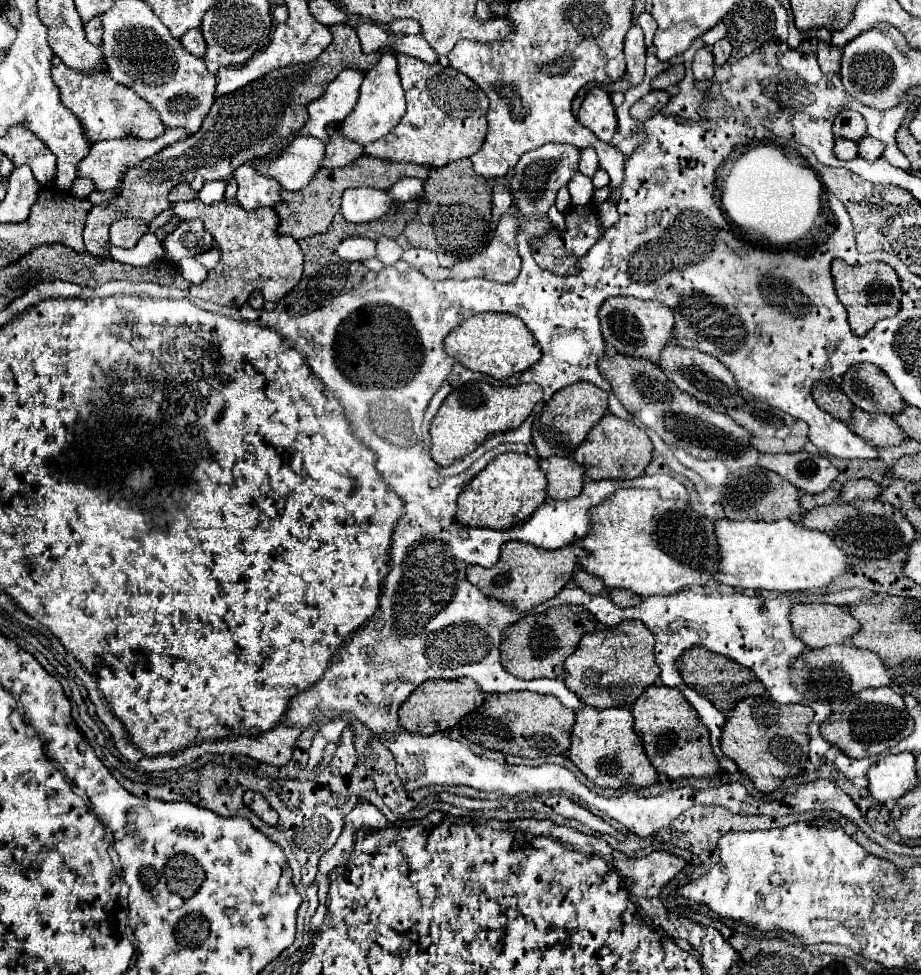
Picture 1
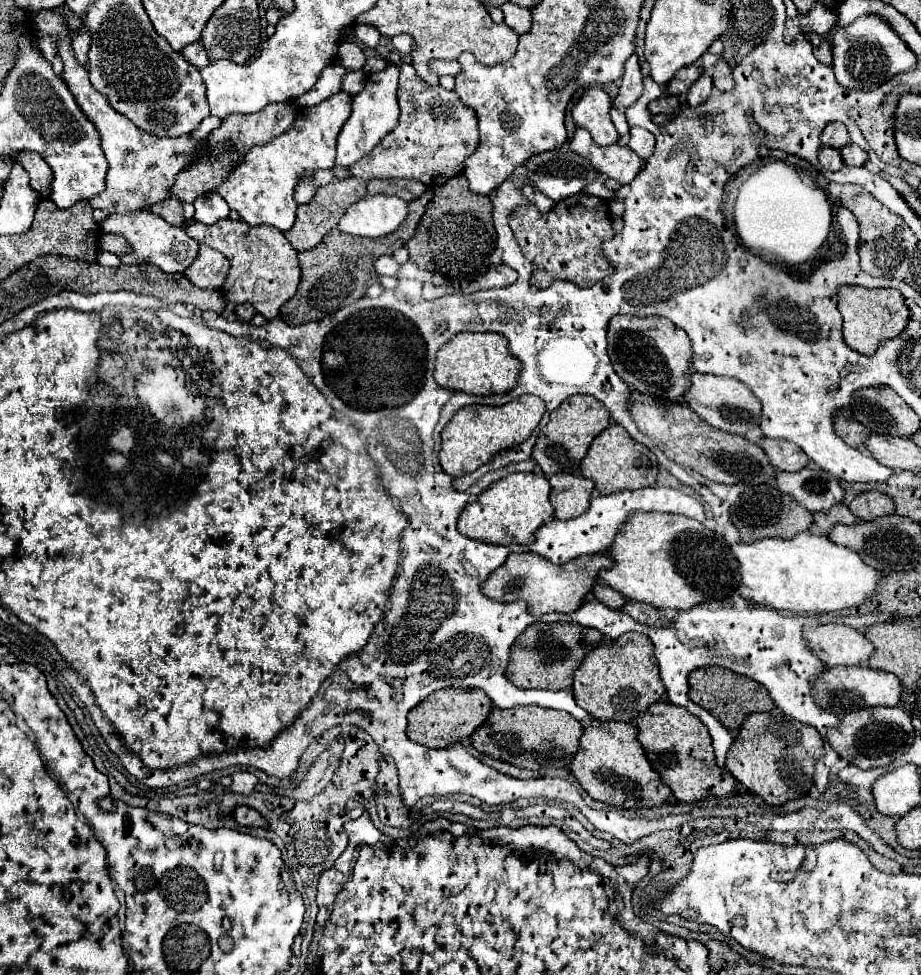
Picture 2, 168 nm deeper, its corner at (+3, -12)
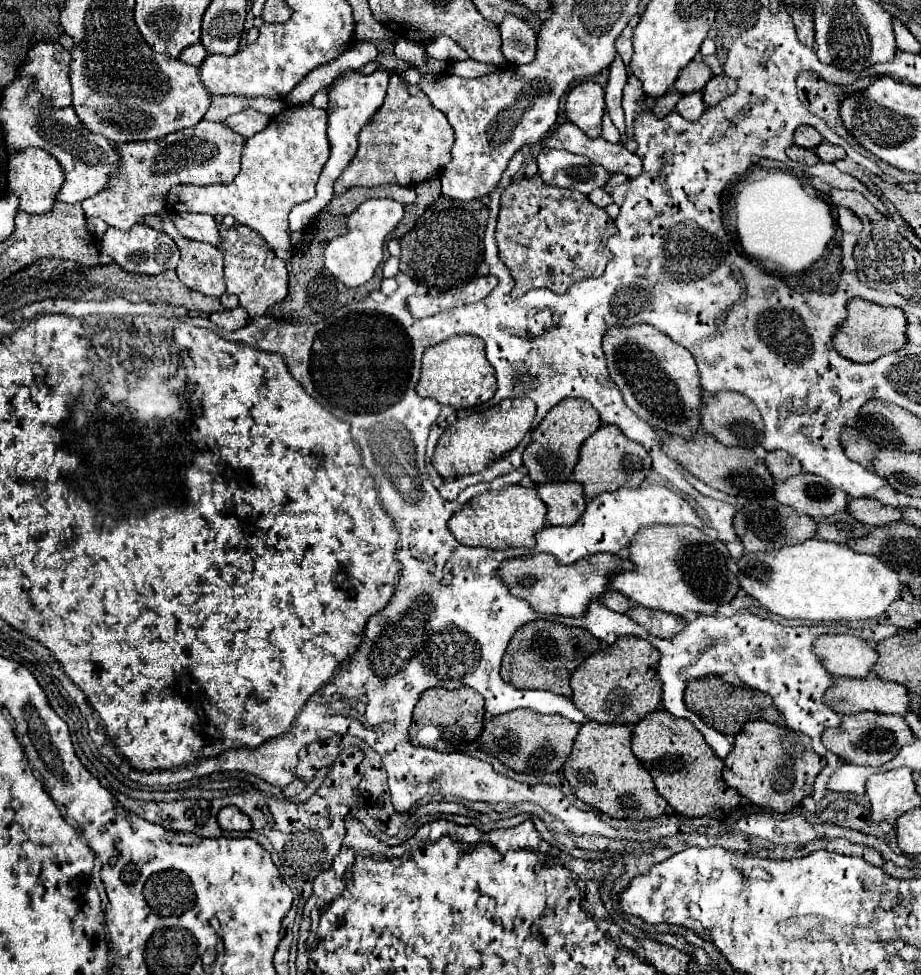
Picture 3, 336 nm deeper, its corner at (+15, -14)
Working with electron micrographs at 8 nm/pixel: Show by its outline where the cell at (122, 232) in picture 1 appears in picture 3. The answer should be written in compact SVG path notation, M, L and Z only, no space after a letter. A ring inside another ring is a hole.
M232 226L220 230L220 246L224 254L224 280L226 294L236 294L240 306L250 318L262 316L272 304L282 302L288 294L288 270L286 262L280 260L264 242L264 238L248 226Z

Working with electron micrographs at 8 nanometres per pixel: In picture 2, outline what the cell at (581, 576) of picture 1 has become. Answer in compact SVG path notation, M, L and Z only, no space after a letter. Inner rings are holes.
M598 582L598 584L594 586L592 594L594 594L596 600L600 600L602 604L606 604L608 608L616 608L616 610L620 610L620 608L626 604L626 598L624 598L620 592L616 592L614 588L610 588L610 586L602 584L602 582Z

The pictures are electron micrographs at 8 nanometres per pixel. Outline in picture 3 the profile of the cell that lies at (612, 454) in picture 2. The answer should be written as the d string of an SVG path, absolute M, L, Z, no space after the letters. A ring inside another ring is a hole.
M602 424L580 448L580 460L574 468L572 478L584 486L584 494L588 498L596 498L600 492L612 492L622 486L638 488L646 472L650 470L650 456L638 442L626 438L618 426Z

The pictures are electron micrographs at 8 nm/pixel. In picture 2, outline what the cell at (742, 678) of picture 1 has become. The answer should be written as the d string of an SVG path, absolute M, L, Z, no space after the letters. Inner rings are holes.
M710 666L710 668L702 668L702 670L694 670L688 678L690 682L690 698L708 708L708 710L720 710L720 714L714 714L726 728L730 728L734 734L738 734L742 722L746 716L750 716L752 712L762 712L762 698L758 696L758 690L754 680L732 674L730 670L718 668L718 666Z

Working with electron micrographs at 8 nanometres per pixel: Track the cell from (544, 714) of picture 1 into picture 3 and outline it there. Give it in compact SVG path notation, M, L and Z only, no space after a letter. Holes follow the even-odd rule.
M520 708L520 710L508 712L508 714L488 718L484 722L482 734L476 738L476 744L484 752L488 752L496 758L500 756L500 762L504 766L512 768L514 772L550 774L550 772L562 770L566 758L570 756L574 736L578 734L578 728L580 726L576 722L572 722L564 716L558 716L558 714L544 716L540 712Z

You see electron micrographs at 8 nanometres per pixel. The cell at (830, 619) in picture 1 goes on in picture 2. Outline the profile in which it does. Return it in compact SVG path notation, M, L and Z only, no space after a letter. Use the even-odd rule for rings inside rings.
M844 624L816 626L804 632L812 652L828 666L862 666L874 652L872 642Z

